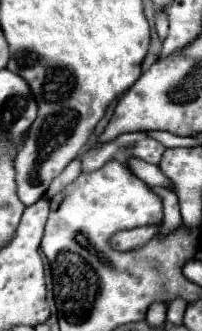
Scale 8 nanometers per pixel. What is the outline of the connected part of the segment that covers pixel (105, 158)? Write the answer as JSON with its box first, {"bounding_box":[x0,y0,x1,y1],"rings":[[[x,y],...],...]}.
{"bounding_box":[82,132,166,172],"rings":[[[144,132],[120,134],[116,140],[100,146],[96,150],[88,150],[82,156],[82,172],[98,170],[110,160],[118,160],[118,162],[126,164],[126,158],[130,158],[130,156],[142,158],[144,162],[158,164],[164,150],[166,148],[160,142],[148,138]]]}

